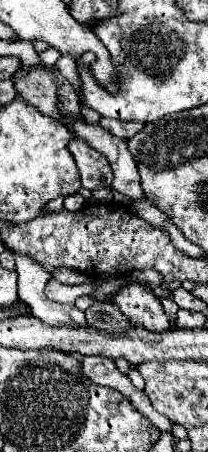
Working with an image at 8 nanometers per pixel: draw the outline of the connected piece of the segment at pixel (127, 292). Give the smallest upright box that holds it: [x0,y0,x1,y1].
[111,283,171,333]

